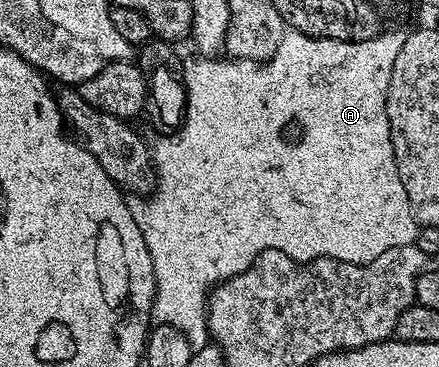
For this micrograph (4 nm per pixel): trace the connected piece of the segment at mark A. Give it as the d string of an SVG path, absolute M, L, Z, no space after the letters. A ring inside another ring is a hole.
M288 31L276 53L268 61L251 61L250 59L211 59L199 55L193 61L185 60L184 89L188 92L188 105L184 108L184 121L179 129L160 137L151 146L152 163L156 170L156 187L145 199L140 195L128 197L128 206L134 215L134 223L138 223L138 231L142 231L142 239L146 239L146 247L150 251L150 263L154 263L154 279L156 294L152 304L152 319L156 325L170 325L178 330L193 350L210 344L208 331L208 294L223 281L246 271L250 263L262 251L277 249L295 261L317 261L319 257L333 257L342 263L358 263L369 265L382 251L390 251L394 247L411 245L416 240L418 226L412 214L410 199L406 199L406 187L402 187L402 179L398 175L396 156L390 135L390 123L386 115L386 95L390 87L390 71L394 71L394 59L398 59L398 51L402 51L400 37L386 37L380 34L374 39L365 41L335 41L325 37L311 37L305 33ZM294 123L298 127L298 139L286 141L286 127Z

